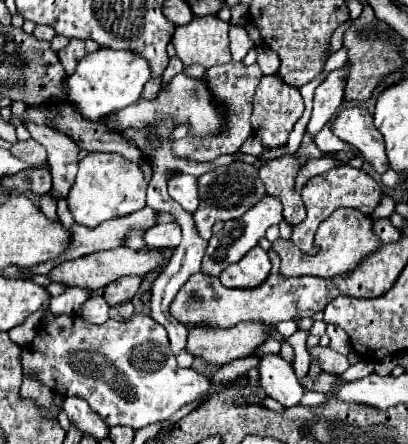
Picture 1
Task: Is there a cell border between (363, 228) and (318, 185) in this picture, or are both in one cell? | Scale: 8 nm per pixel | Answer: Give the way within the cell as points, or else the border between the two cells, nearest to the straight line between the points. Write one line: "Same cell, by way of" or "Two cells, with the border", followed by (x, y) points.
Two cells, with the border (311, 254), (318, 252), (316, 238), (319, 226), (335, 210), (339, 208), (352, 208), (360, 210), (363, 214), (371, 215)

